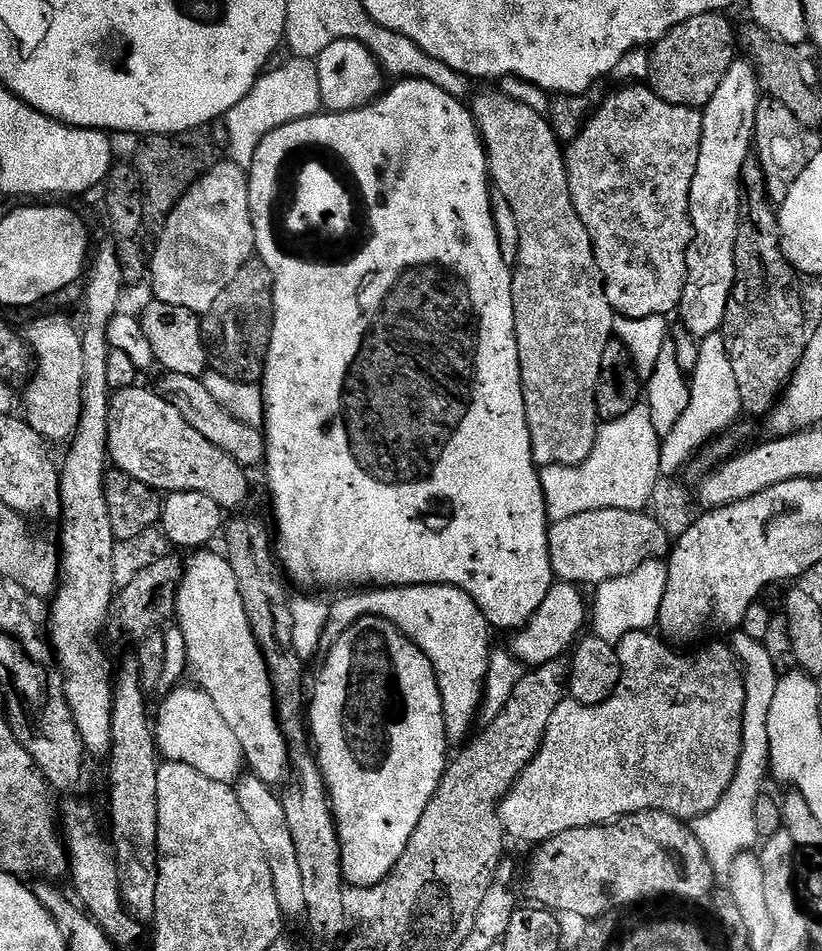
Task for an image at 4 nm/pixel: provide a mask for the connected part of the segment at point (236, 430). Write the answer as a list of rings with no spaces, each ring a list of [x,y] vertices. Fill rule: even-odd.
[[[173,372],[161,377],[159,391],[172,403],[174,410],[178,410],[178,414],[182,414],[182,418],[186,418],[186,422],[190,422],[190,426],[194,426],[194,430],[198,430],[202,438],[206,438],[206,442],[214,442],[218,450],[233,456],[245,470],[253,470],[252,468],[259,464],[261,467],[265,463],[266,441],[263,431],[254,426],[246,426],[246,422],[238,422],[234,414],[227,413],[210,394],[210,390],[206,390],[201,377]]]

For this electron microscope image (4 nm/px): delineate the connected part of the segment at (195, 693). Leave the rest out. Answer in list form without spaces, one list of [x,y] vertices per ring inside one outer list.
[[[176,688],[160,704],[160,721],[154,724],[156,747],[165,761],[194,766],[198,774],[214,778],[214,782],[235,785],[245,771],[244,754],[234,738],[234,730],[226,726],[226,718],[218,714],[218,706],[201,688]]]

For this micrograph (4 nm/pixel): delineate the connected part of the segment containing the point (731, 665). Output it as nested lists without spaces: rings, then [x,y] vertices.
[[[651,631],[626,634],[626,638],[620,640],[616,652],[617,658],[620,659],[621,674],[608,700],[602,701],[600,705],[565,702],[558,706],[558,710],[554,710],[554,714],[550,714],[550,726],[546,726],[546,734],[538,754],[526,766],[526,770],[522,770],[516,785],[508,791],[507,798],[500,804],[502,826],[511,839],[513,836],[516,840],[525,840],[526,843],[532,844],[531,846],[539,846],[566,830],[585,828],[595,824],[611,824],[613,820],[619,820],[622,816],[639,812],[665,812],[671,816],[677,816],[679,820],[691,822],[702,814],[714,810],[722,794],[726,794],[738,768],[744,741],[744,707],[746,706],[744,674],[736,653],[727,643],[724,643],[712,644],[709,648],[694,653],[693,656],[683,656],[680,653],[683,651],[669,646],[659,635]]]

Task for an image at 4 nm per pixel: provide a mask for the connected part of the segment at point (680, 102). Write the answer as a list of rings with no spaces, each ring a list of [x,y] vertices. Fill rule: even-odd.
[[[724,12],[698,14],[669,30],[651,45],[647,87],[674,106],[703,110],[714,98],[726,70],[738,59],[736,32]]]

